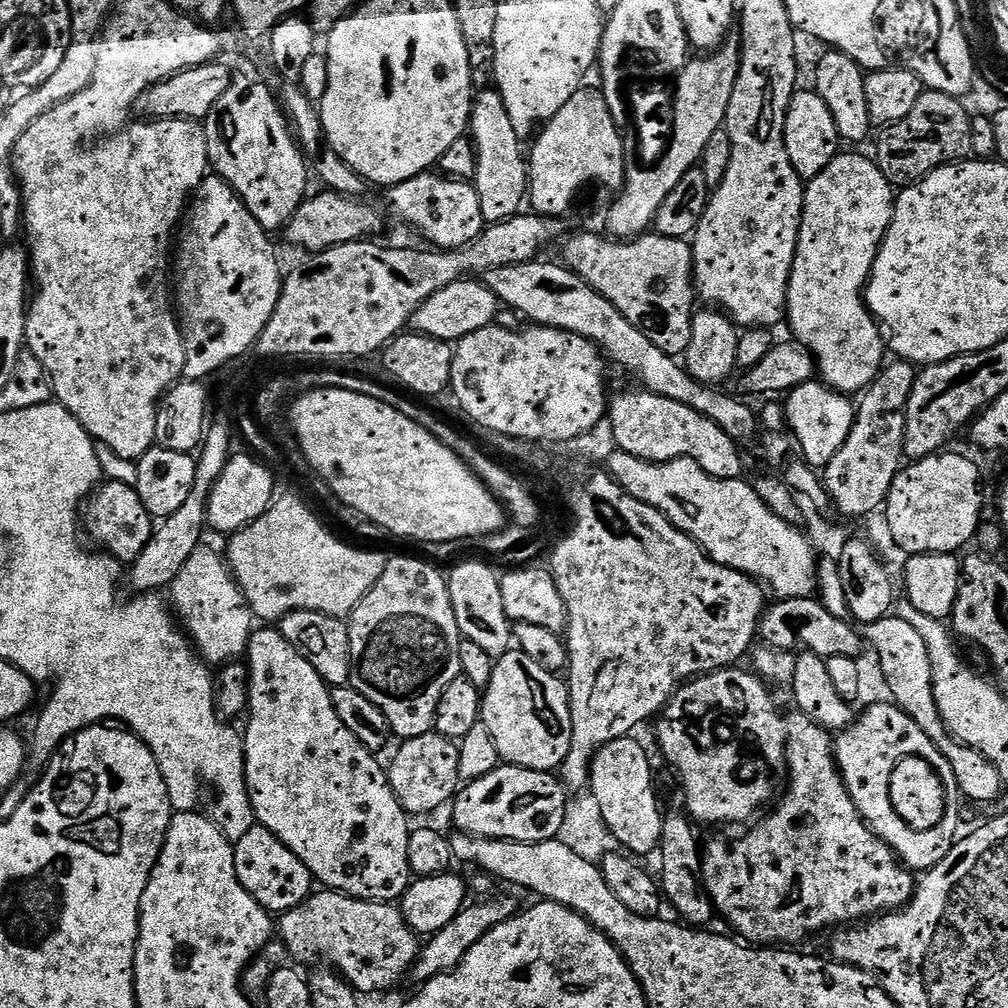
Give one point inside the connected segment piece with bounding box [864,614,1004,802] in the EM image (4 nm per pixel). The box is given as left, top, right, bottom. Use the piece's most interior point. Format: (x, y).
(904, 660)

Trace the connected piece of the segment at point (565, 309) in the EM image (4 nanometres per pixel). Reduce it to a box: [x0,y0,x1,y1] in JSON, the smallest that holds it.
[480,261,760,444]

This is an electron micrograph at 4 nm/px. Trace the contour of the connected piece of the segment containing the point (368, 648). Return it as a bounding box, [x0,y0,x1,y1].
[346,555,462,741]

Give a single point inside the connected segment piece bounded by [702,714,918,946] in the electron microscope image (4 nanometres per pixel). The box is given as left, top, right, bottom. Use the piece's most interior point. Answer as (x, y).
(801, 871)

